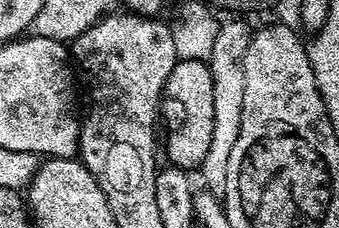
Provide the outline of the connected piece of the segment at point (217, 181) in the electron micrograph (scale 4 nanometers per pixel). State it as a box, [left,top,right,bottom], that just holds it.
[198,21,251,198]

